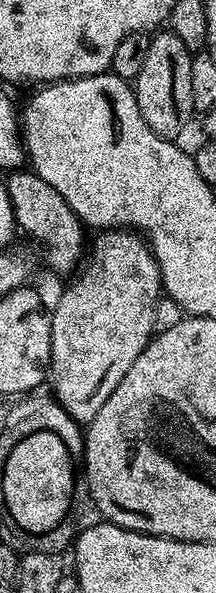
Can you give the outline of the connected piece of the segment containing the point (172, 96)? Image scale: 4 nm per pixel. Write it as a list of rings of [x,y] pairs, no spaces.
[[[164,30],[161,36],[153,35],[150,39],[150,51],[146,53],[146,62],[142,66],[142,74],[134,81],[134,91],[138,110],[142,110],[142,118],[146,118],[146,126],[154,130],[154,134],[165,138],[176,138],[184,128],[184,123],[194,113],[192,91],[190,90],[190,66],[193,53],[189,45]]]

